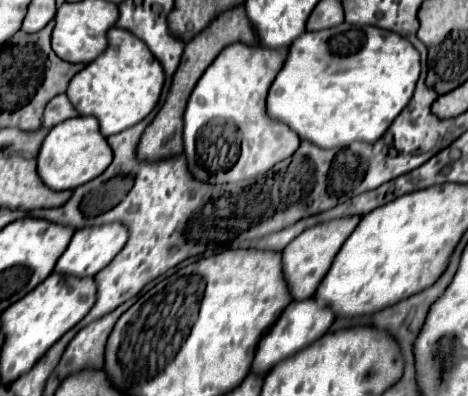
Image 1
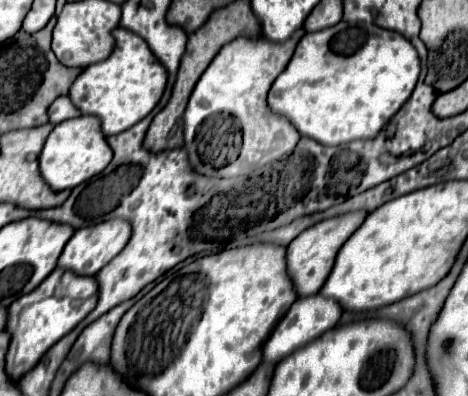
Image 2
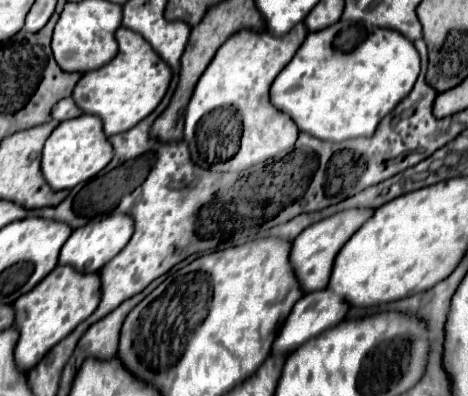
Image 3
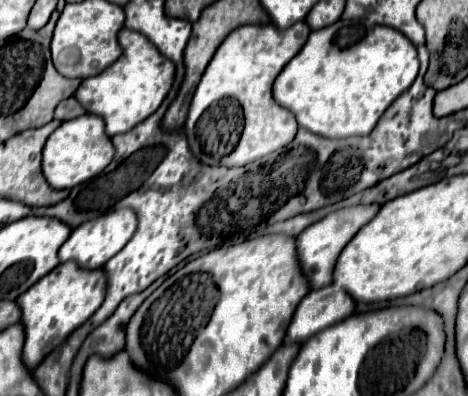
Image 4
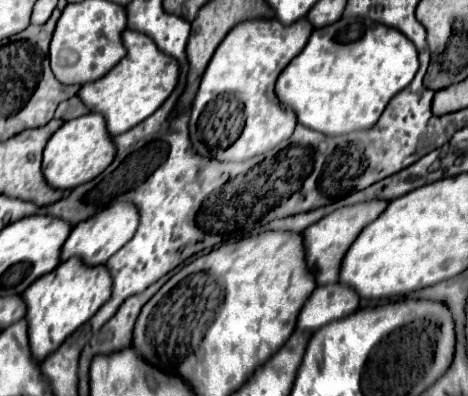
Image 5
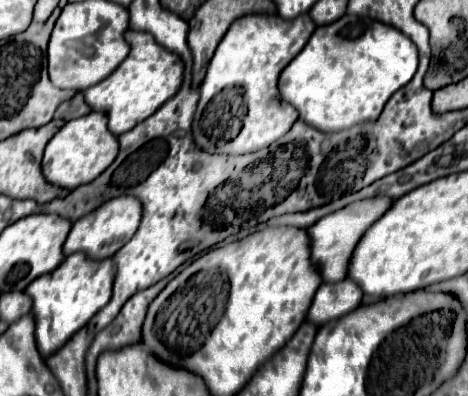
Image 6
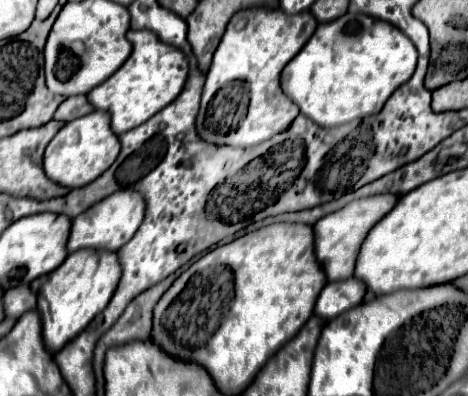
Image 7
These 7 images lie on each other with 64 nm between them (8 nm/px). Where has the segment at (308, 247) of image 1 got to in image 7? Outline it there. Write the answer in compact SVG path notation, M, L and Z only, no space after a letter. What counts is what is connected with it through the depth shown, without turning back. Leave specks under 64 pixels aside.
M376 194L376 196L370 196L370 198L360 198L360 200L354 200L354 202L346 204L338 212L332 212L332 214L324 216L322 220L318 220L314 224L316 258L318 258L320 266L324 268L330 282L346 280L346 278L354 276L356 258L358 258L358 252L360 252L360 246L362 246L364 238L368 236L372 226L396 206L398 198L400 196L396 196L396 194Z

